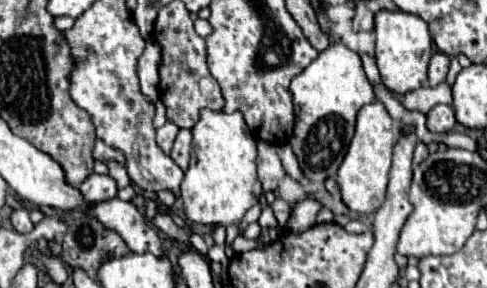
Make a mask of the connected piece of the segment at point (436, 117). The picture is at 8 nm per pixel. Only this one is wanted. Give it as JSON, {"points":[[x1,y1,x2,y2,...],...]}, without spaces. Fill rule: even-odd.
{"points":[[446,104,434,106,426,116,428,116,428,130,430,132,450,132,456,124,454,110,452,110,452,106,446,106]]}

